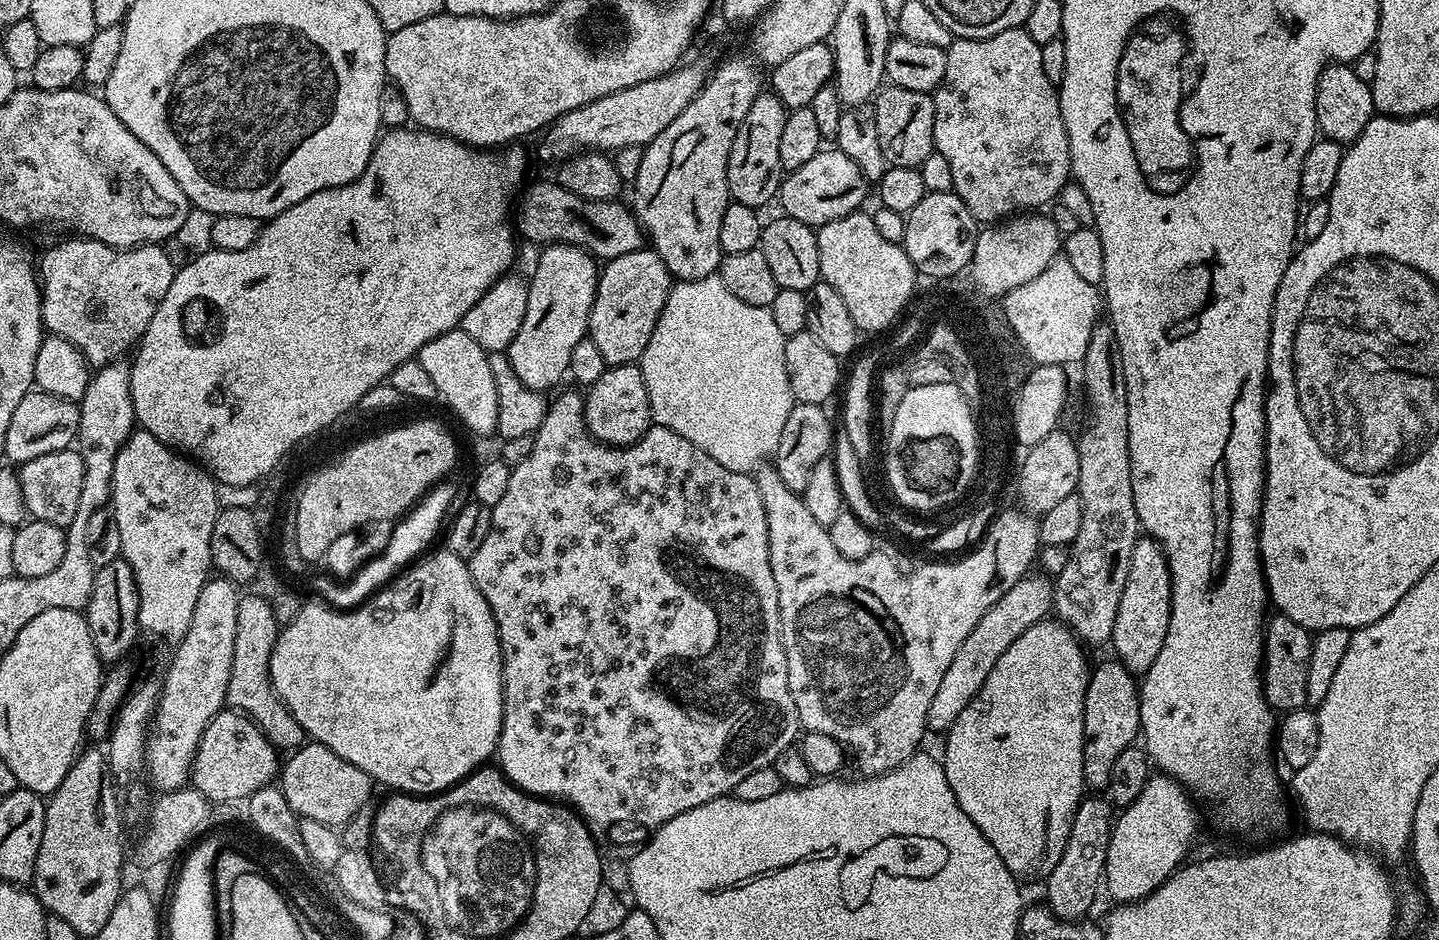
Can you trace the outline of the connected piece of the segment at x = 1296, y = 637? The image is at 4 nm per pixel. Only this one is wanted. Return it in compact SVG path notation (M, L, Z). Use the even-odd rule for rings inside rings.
M1276 614L1267 621L1264 630L1264 651L1262 653L1262 683L1264 696L1277 713L1283 714L1303 708L1306 698L1306 678L1310 675L1310 650L1313 633L1298 626L1290 618Z

